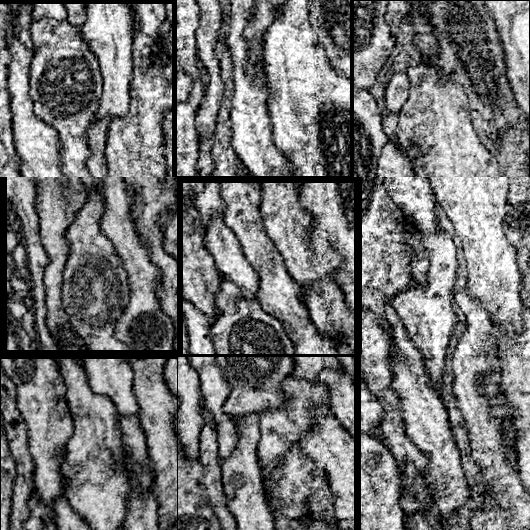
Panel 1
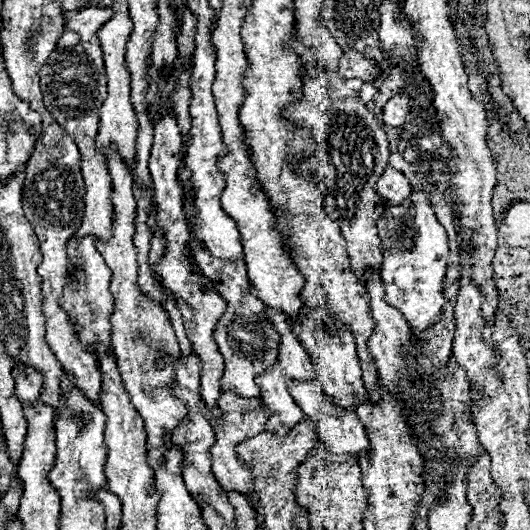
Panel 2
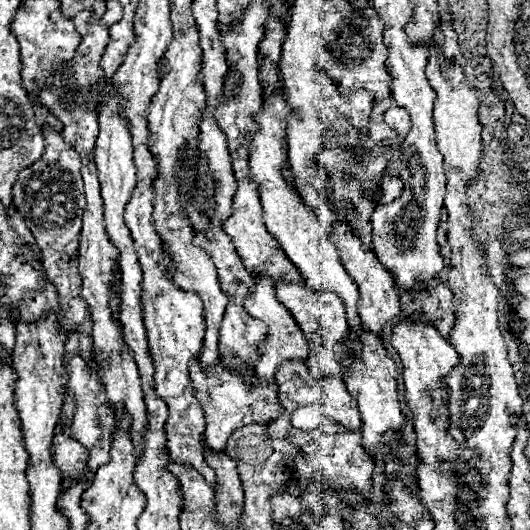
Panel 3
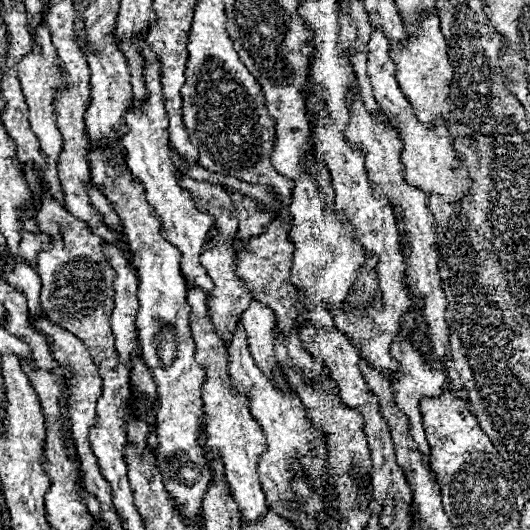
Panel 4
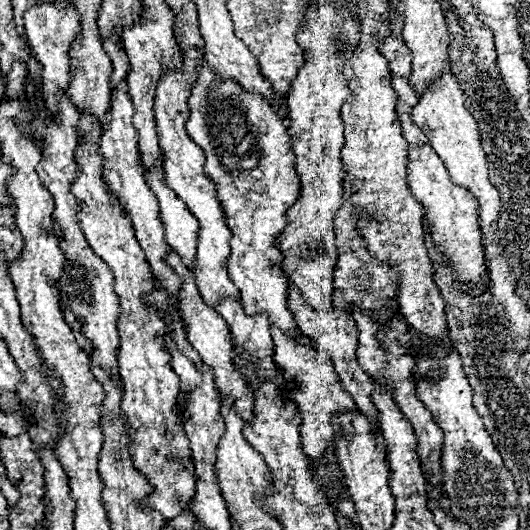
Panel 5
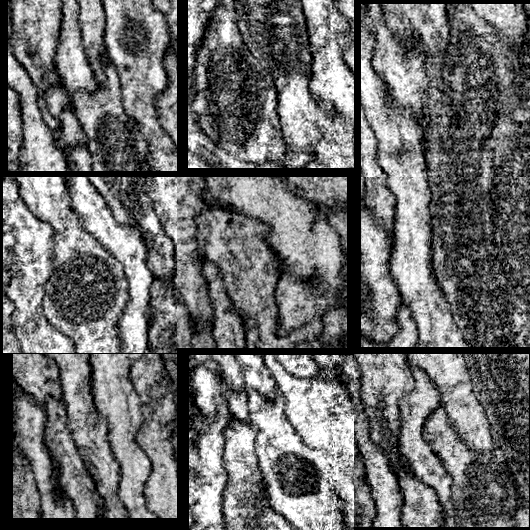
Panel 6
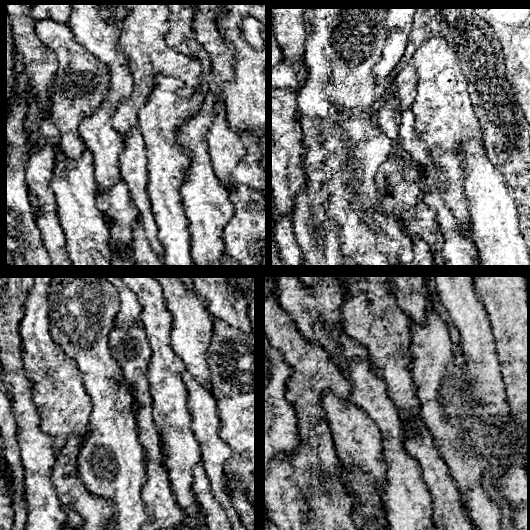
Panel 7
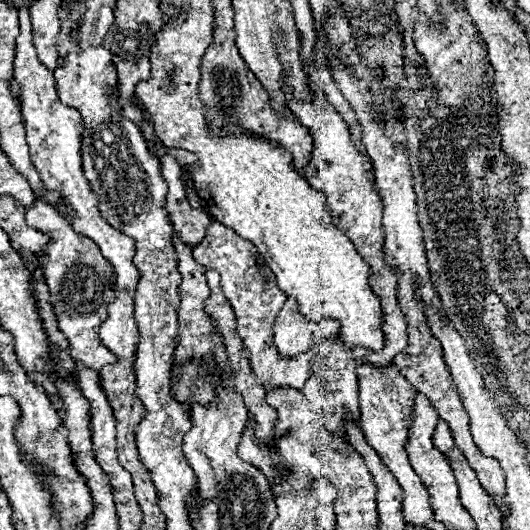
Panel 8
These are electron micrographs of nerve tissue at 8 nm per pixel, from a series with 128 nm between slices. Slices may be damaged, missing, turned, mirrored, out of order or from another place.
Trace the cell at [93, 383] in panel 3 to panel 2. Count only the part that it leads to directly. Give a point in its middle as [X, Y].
[78, 470]

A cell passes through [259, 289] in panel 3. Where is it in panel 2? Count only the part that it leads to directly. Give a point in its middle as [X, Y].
[294, 365]

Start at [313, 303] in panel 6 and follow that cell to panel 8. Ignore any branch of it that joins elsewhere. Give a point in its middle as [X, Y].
[293, 336]

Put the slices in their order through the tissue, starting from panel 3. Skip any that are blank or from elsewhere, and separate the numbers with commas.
3, 2, 1, 7, 5, 4, 6, 8

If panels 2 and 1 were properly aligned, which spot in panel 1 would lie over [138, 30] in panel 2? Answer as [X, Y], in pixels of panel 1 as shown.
[133, 33]

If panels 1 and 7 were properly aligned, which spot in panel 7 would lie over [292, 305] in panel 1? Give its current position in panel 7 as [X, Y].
[283, 310]

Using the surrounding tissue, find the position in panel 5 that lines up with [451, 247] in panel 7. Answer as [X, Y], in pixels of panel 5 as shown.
[444, 238]

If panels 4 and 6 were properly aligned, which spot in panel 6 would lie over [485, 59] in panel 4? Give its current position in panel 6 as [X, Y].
[493, 62]

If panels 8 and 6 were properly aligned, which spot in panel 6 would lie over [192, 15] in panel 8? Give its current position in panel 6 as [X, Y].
[203, 6]

